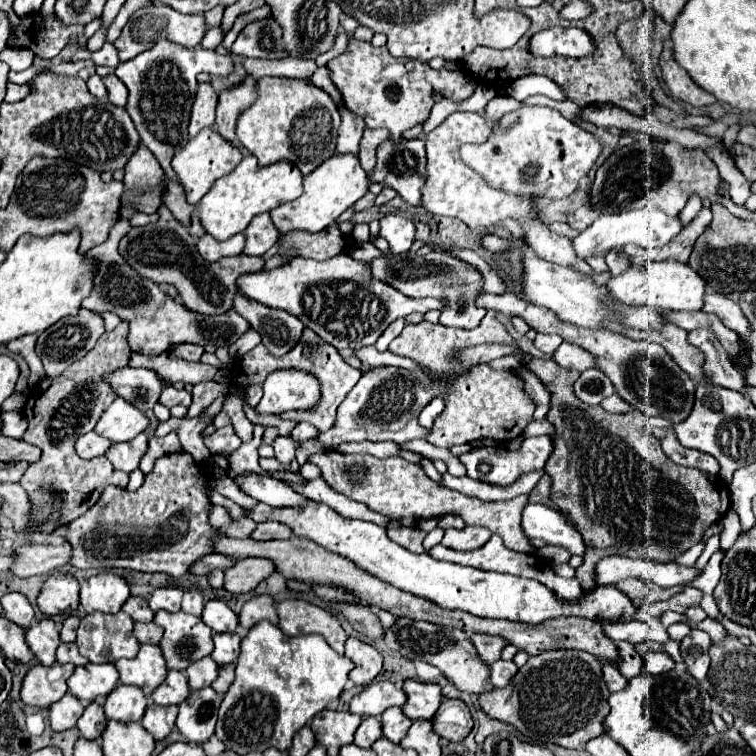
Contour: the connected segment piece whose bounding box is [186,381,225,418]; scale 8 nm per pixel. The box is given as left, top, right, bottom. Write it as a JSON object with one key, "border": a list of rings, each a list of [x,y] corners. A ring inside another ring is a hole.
{"border":[[[207,381],[207,383],[199,383],[193,387],[192,404],[188,407],[186,417],[196,417],[205,410],[217,397],[221,397],[225,393],[225,387],[219,385],[217,381]]]}

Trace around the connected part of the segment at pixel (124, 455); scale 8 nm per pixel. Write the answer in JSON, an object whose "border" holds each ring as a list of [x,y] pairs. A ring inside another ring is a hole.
{"border":[[[143,433],[131,441],[113,443],[107,451],[107,459],[113,463],[115,469],[131,473],[139,467],[139,461],[145,455],[145,451],[147,451],[147,435]]]}

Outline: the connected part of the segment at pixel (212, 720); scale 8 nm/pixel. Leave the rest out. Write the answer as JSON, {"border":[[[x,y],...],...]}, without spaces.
{"border":[[[211,687],[193,691],[179,705],[179,715],[175,725],[181,731],[181,735],[187,739],[187,743],[203,745],[215,733],[219,705],[221,697]]]}

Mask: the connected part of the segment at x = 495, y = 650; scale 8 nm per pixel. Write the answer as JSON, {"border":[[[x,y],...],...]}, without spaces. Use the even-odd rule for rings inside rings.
{"border":[[[471,635],[471,643],[475,645],[479,657],[483,659],[483,663],[493,663],[499,659],[501,649],[507,645],[505,639],[499,637],[491,637],[491,635]]]}

